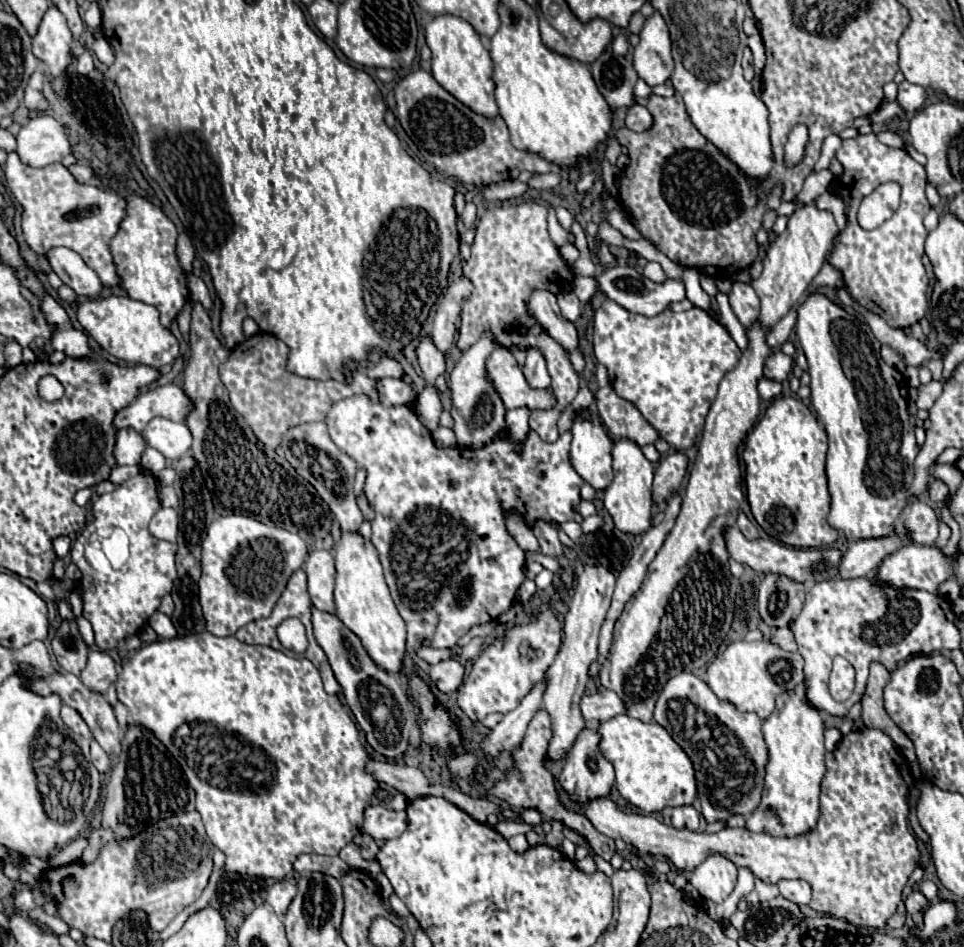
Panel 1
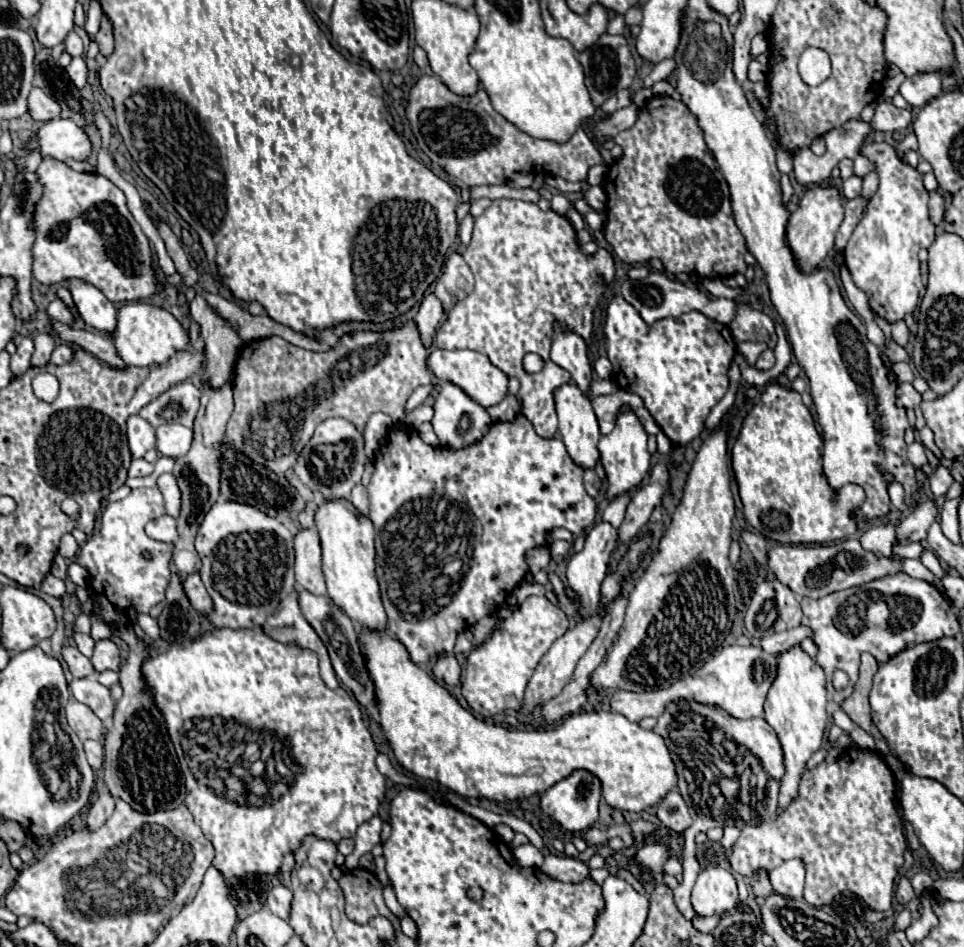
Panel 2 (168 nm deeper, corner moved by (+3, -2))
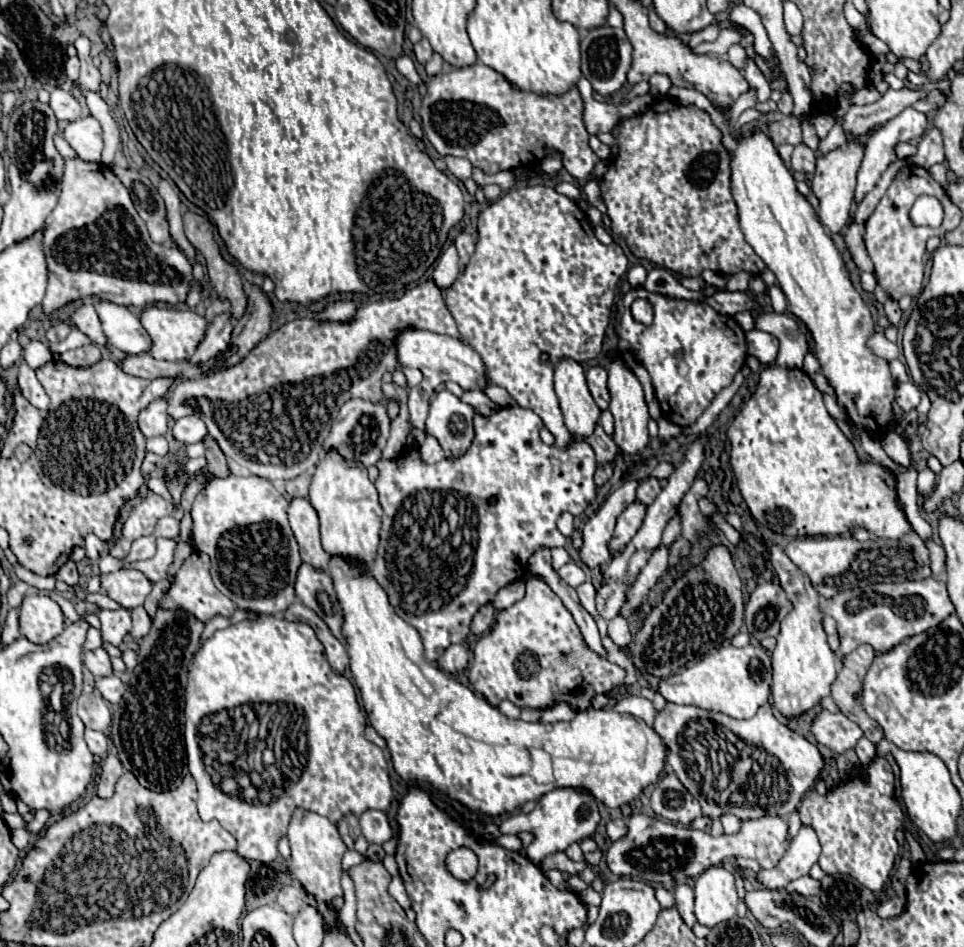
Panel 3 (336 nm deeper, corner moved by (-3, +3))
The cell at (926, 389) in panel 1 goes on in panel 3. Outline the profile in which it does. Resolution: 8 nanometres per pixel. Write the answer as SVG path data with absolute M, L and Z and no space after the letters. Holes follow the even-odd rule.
M900 382L896 386L896 404L904 412L910 412L920 404L920 388L914 382Z

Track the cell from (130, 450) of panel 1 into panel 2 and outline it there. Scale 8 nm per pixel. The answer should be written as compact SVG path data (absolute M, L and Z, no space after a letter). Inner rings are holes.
M140 415L128 419L128 445L134 459L144 457L146 451L156 447L156 429Z

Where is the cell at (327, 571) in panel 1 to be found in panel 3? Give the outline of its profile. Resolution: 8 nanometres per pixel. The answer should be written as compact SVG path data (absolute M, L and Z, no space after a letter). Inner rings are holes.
M294 498L288 506L290 528L300 546L302 562L314 566L316 570L328 572L330 556L320 546L320 530L318 530L318 514L308 500Z

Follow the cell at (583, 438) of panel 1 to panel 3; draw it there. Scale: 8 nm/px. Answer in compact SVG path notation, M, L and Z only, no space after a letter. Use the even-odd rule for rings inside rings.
M562 360L554 370L554 388L564 422L578 440L588 438L600 418L600 408L588 392L584 368L574 360Z

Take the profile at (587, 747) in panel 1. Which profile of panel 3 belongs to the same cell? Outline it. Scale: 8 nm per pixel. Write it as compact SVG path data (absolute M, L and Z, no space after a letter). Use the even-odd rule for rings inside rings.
M556 788L548 794L544 794L528 816L516 812L516 814L510 814L508 818L504 818L500 822L500 832L502 834L518 834L520 830L532 832L534 842L526 848L526 854L532 862L538 864L548 854L566 850L572 842L580 842L580 840L592 836L598 822L600 822L598 802L592 794L588 794L586 790L578 790L578 788Z

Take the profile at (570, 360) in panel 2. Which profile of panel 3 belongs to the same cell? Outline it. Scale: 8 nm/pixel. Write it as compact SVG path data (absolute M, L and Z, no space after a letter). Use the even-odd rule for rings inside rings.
M592 366L586 370L586 380L588 380L588 388L596 400L596 404L606 410L610 396L608 396L608 388L606 388L606 370L600 366Z

